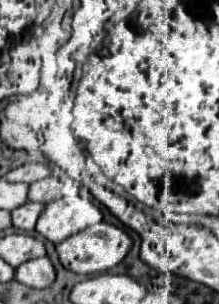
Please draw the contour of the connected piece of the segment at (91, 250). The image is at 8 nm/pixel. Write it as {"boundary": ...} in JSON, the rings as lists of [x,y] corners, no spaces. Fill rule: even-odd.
{"boundary":[[[100,221],[96,225],[90,225],[86,227],[84,231],[68,237],[66,241],[62,241],[60,245],[56,245],[56,251],[58,251],[58,257],[60,257],[60,263],[74,271],[74,273],[80,273],[80,275],[92,275],[92,273],[102,273],[102,271],[108,271],[112,267],[116,267],[132,249],[132,237],[116,227],[116,225],[110,225],[106,221]]]}

